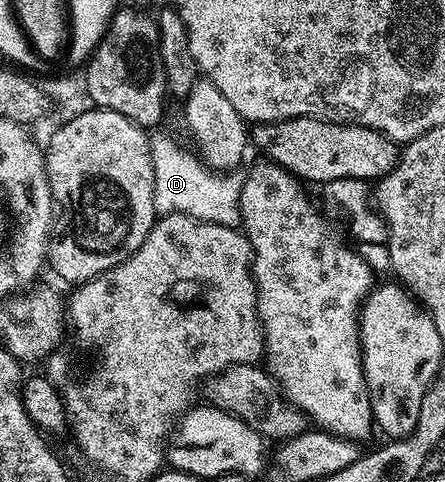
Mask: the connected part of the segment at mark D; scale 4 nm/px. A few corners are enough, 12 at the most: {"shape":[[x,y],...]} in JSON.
{"shape":[[153,133],[154,208],[239,227],[246,174]]}

